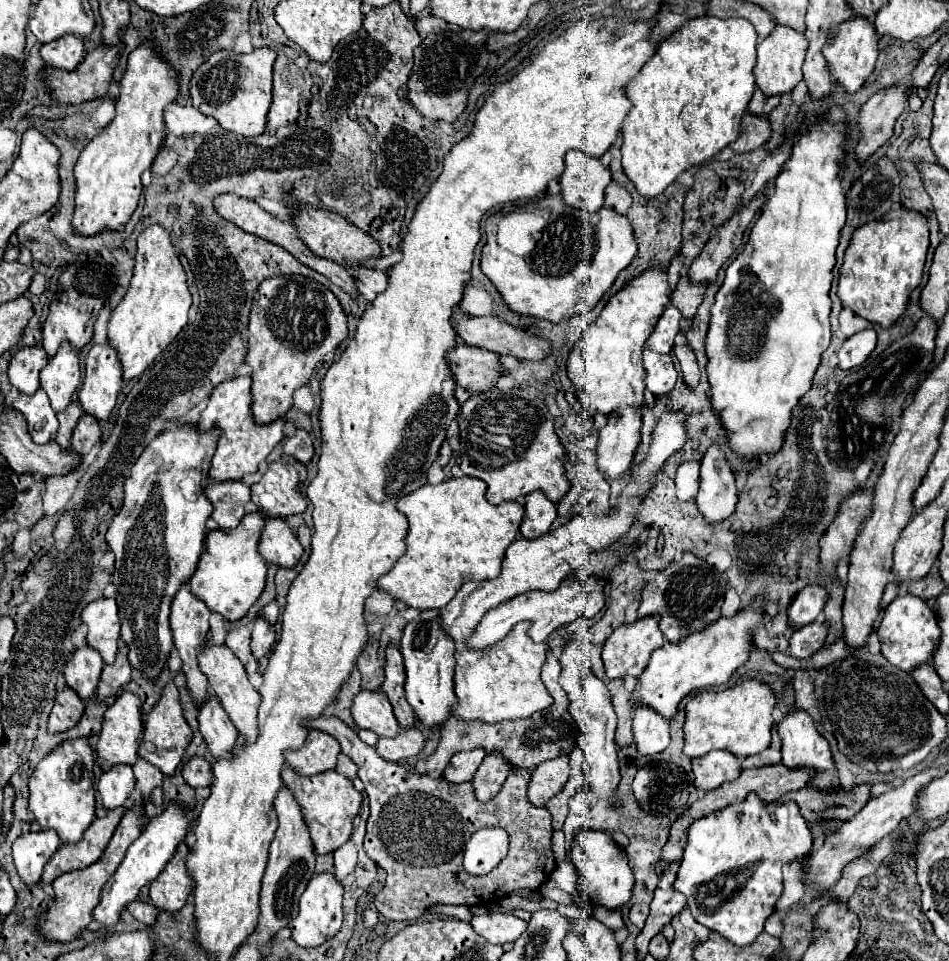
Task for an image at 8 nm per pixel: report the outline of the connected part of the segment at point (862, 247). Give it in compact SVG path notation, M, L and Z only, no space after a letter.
M901 208L857 228L839 268L837 296L843 306L869 322L891 326L905 312L909 294L921 284L927 248L929 220L921 212Z

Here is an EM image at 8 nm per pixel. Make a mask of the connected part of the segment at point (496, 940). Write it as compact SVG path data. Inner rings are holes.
M493 912L493 914L473 916L471 926L481 938L485 938L491 944L507 944L507 942L515 942L525 932L527 922L519 920L509 912L503 914Z

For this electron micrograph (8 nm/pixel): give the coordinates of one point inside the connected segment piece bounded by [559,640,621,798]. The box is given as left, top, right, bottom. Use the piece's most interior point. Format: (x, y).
(591, 706)

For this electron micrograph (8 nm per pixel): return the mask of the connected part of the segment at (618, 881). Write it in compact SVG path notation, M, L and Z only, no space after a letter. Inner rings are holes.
M581 828L571 846L571 860L579 874L579 894L591 904L603 904L607 908L619 908L629 902L633 888L633 872L627 860L627 854L619 848L619 844L611 838L611 834L603 830Z

